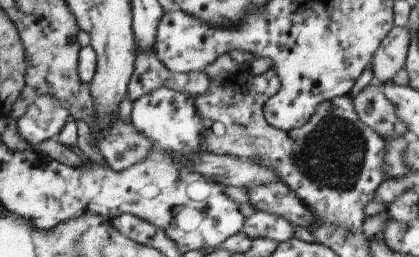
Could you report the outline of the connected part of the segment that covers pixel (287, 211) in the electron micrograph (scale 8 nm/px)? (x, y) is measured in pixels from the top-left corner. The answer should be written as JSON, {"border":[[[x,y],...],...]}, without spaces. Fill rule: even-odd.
{"border":[[[274,180],[266,185],[252,184],[245,189],[248,195],[247,202],[255,210],[283,217],[293,226],[300,225],[309,229],[311,214],[285,183]]]}

